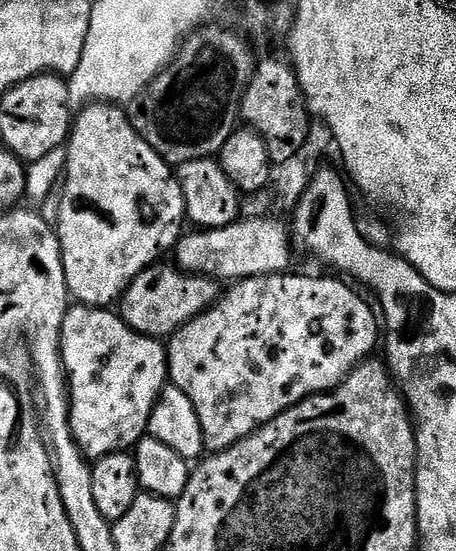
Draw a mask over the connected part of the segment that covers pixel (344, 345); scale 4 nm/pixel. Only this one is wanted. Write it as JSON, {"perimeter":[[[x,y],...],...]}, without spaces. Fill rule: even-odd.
{"perimeter":[[[285,271],[283,273],[272,273],[268,277],[248,277],[245,281],[237,281],[235,283],[229,284],[227,288],[221,292],[220,296],[216,298],[216,302],[210,306],[210,308],[205,313],[200,313],[194,319],[190,319],[190,323],[186,323],[182,328],[177,331],[177,333],[172,334],[170,340],[167,342],[166,348],[168,351],[168,375],[171,384],[176,385],[187,395],[190,399],[190,403],[194,403],[194,411],[198,411],[198,419],[202,423],[202,431],[204,432],[204,448],[209,454],[220,453],[223,449],[229,449],[231,445],[237,445],[240,440],[244,437],[248,437],[251,433],[256,432],[266,423],[270,423],[275,419],[280,413],[284,413],[292,405],[297,405],[299,401],[304,401],[308,397],[314,397],[318,393],[327,393],[336,388],[361,361],[371,358],[373,356],[372,348],[376,345],[376,325],[378,329],[378,317],[374,312],[372,314],[372,309],[347,285],[349,282],[344,279],[337,279],[335,276],[332,277],[291,277],[291,272]]]}

